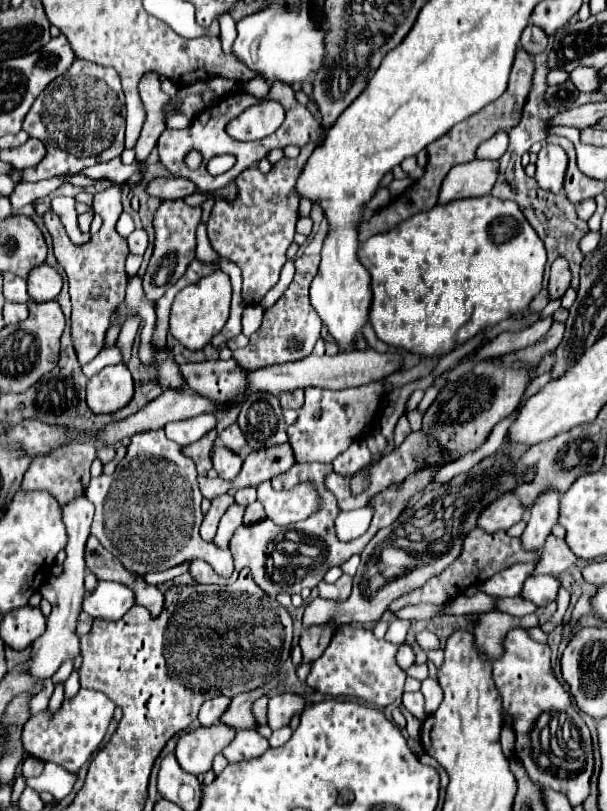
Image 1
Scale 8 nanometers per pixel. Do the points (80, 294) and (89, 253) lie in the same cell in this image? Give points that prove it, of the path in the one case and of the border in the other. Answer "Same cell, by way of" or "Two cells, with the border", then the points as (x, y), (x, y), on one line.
Same cell, by way of (86, 274)

